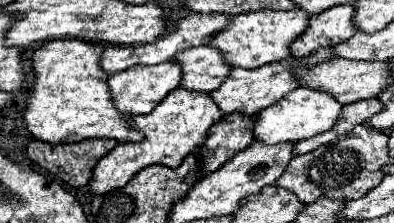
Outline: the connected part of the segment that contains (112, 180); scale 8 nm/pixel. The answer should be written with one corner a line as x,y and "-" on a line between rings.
179,87
173,89
149,115
139,115
131,119
131,129
143,131
143,141
119,143
111,153
107,153
107,157
101,157
101,161
97,161
91,181
87,185
89,193
105,195
117,187
123,187
137,171
155,163
165,167
179,167
181,161
189,153
193,153
197,145
201,145
203,137
207,137
209,127
217,123
221,115
223,113
207,93
193,93

